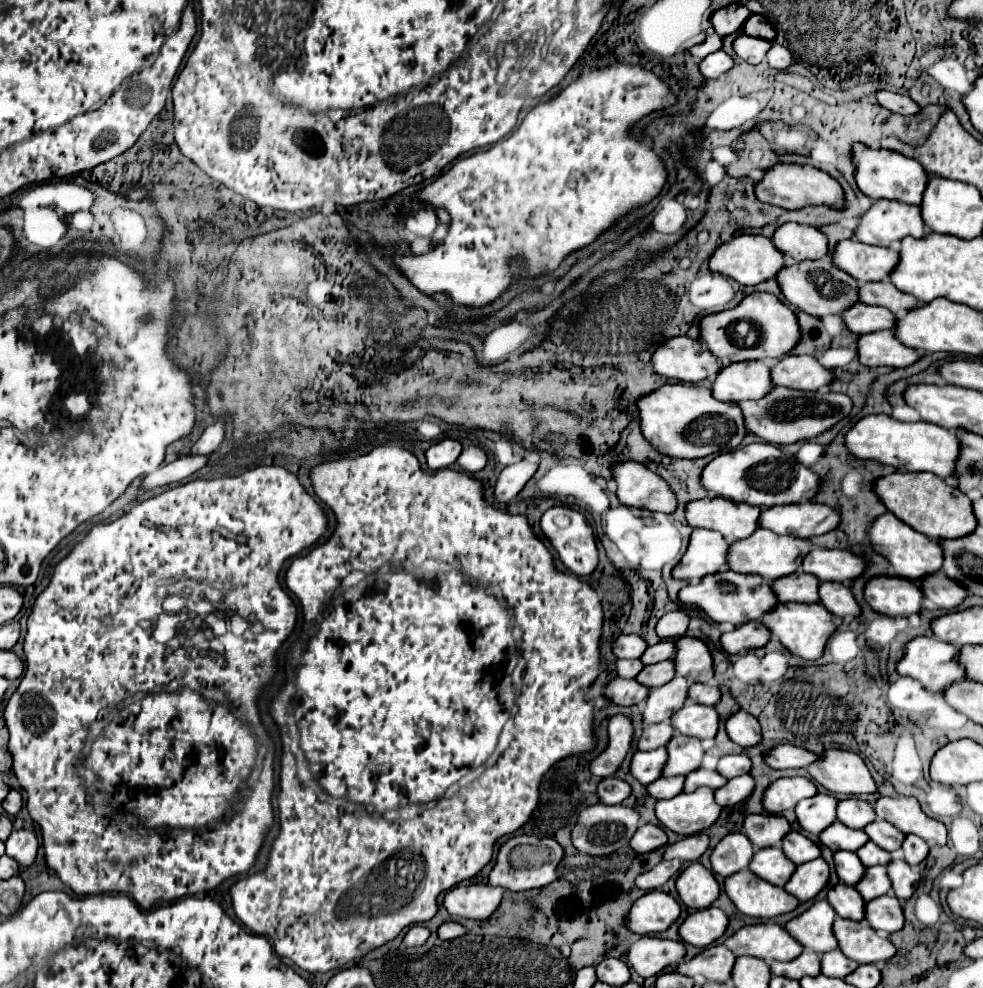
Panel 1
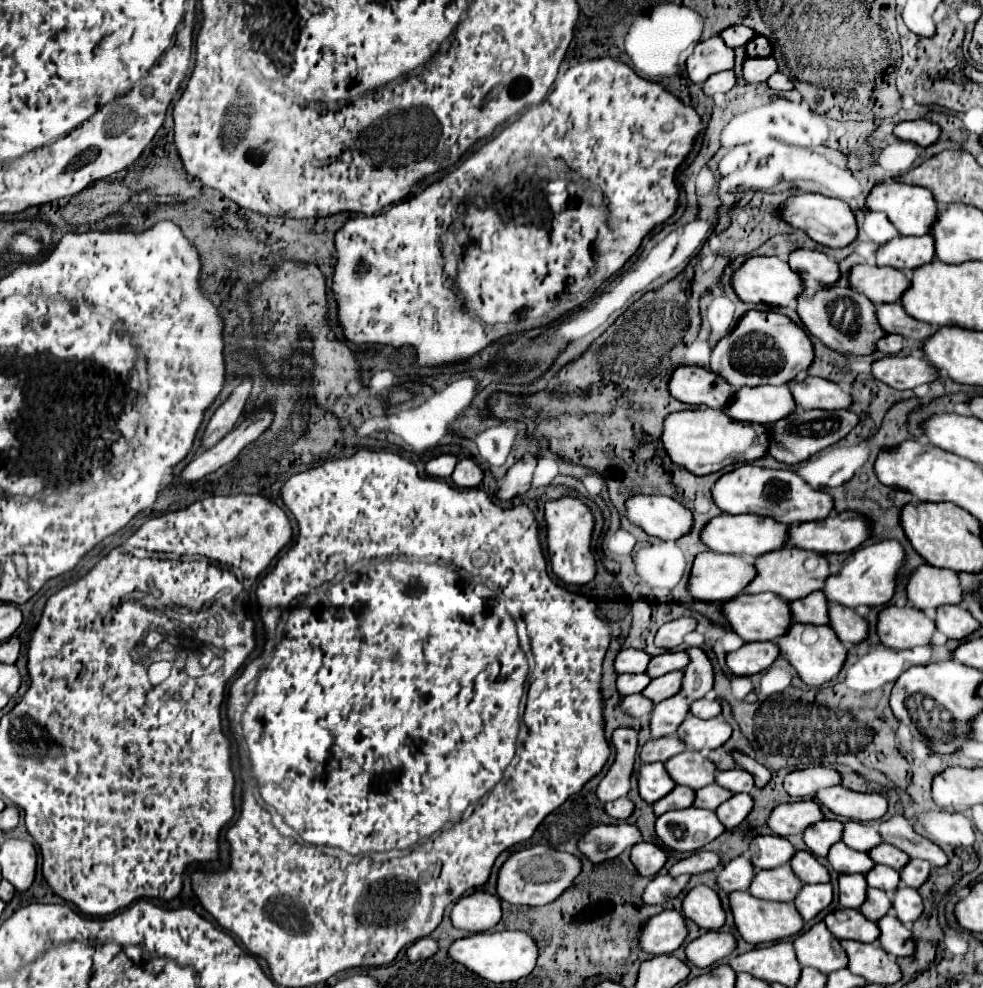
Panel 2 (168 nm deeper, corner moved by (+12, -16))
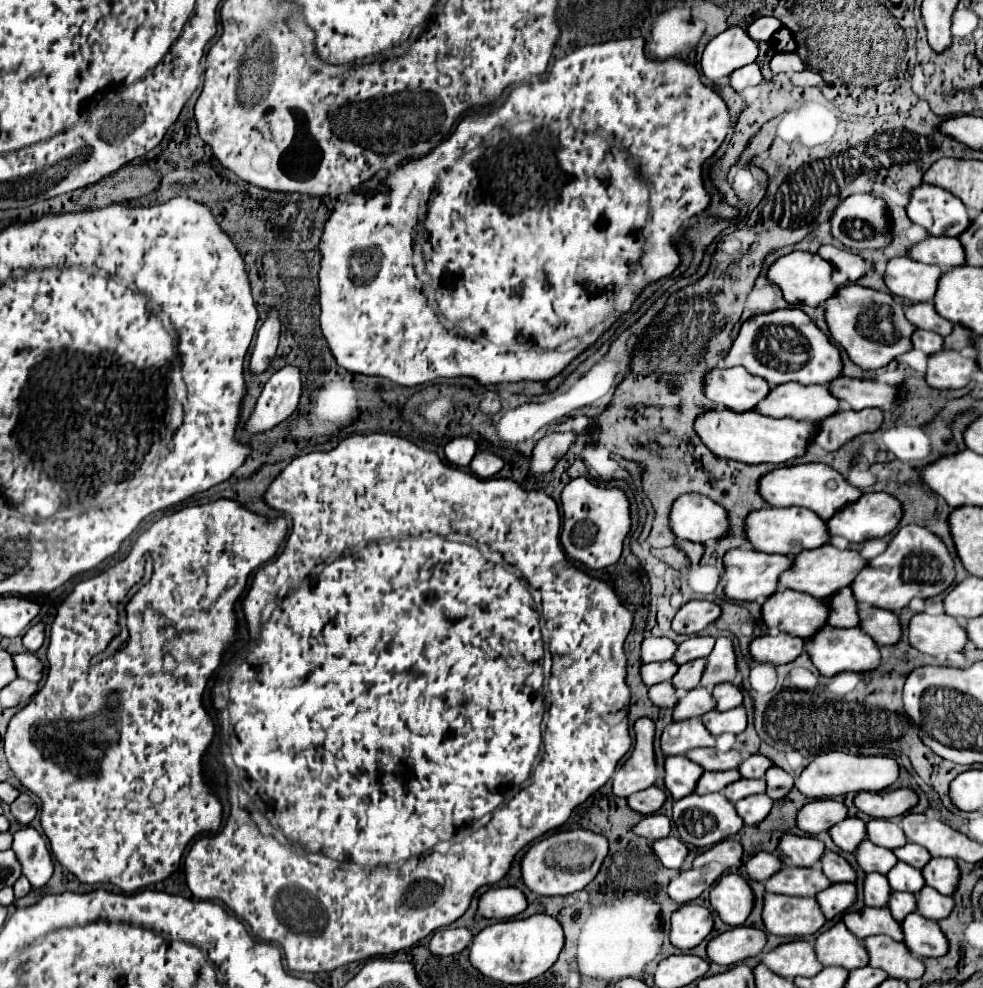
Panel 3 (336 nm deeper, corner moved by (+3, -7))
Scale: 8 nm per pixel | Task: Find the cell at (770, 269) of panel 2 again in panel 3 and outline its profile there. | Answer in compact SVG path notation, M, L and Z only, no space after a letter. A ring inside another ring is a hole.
M791 251L787 255L781 255L767 271L767 279L777 285L785 297L787 303L791 305L823 305L825 299L837 293L837 285L831 281L833 267L825 259L813 253L805 251Z

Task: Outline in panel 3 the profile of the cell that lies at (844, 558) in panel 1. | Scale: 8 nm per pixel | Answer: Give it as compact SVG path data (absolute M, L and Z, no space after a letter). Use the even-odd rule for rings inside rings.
M905 525L897 531L887 549L871 559L869 565L865 565L865 569L853 579L851 591L857 601L893 611L903 609L913 597L925 599L941 595L955 583L953 559L941 539L935 539L935 535L925 531L925 527Z

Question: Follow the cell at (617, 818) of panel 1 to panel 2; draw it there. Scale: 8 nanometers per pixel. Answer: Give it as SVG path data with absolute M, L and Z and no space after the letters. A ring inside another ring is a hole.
M628 822L596 826L578 842L578 848L584 858L598 864L630 850L634 844L640 842L640 838L642 838L640 830Z

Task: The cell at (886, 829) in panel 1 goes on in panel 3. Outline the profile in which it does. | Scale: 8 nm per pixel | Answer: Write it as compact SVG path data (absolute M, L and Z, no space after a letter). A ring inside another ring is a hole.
M905 843L903 847L893 849L893 853L895 853L895 857L897 857L899 861L909 863L909 865L913 865L913 867L917 867L917 869L921 869L921 867L931 859L929 851L925 851L925 849L923 849L921 845L917 845L917 843Z

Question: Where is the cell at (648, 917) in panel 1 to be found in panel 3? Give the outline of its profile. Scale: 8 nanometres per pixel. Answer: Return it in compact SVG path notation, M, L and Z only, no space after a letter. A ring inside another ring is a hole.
M685 903L671 915L671 943L689 951L697 947L713 929L713 917L707 907Z

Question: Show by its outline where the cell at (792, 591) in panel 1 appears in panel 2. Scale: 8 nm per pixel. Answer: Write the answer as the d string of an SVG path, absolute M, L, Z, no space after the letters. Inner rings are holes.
M812 592L810 596L790 604L792 618L802 624L830 624L828 618L828 600L824 592Z

